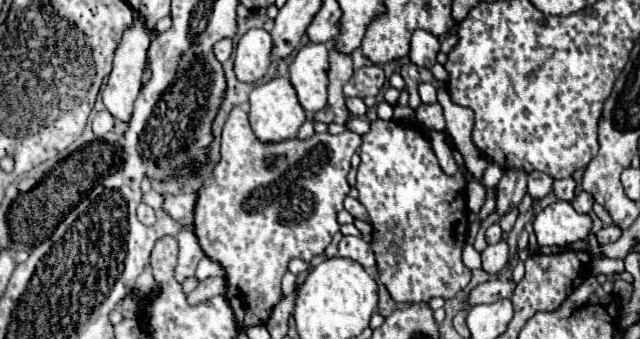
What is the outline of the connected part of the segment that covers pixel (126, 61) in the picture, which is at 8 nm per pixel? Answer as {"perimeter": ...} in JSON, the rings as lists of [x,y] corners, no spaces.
{"perimeter":[[[138,16],[134,20],[134,26],[130,30],[126,30],[124,36],[122,36],[122,42],[120,42],[120,46],[116,50],[116,56],[114,56],[114,68],[112,68],[112,74],[108,78],[108,86],[102,94],[104,106],[114,116],[116,122],[128,122],[130,116],[132,116],[134,100],[136,100],[136,96],[140,92],[140,86],[142,86],[142,74],[144,74],[148,44],[150,44],[150,34],[144,30],[142,18]]]}

